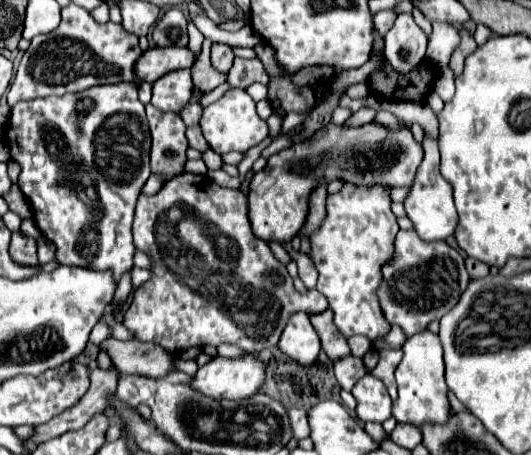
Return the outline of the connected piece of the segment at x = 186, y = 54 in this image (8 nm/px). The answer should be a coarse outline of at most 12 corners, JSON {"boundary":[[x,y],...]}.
{"boundary":[[149,48],[135,66],[139,82],[155,82],[193,66],[189,48]]}

